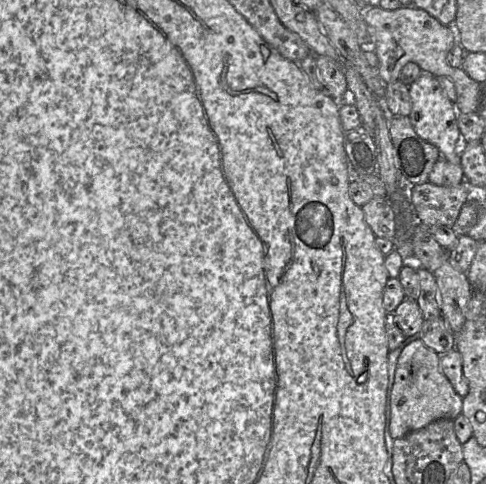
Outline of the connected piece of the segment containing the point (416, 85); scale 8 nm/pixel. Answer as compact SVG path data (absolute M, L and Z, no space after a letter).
M423 73L409 86L409 93L412 100L409 118L416 134L434 145L439 150L441 158L455 165L460 164L459 148L462 143L457 123L459 113L454 103L447 97L437 77Z

